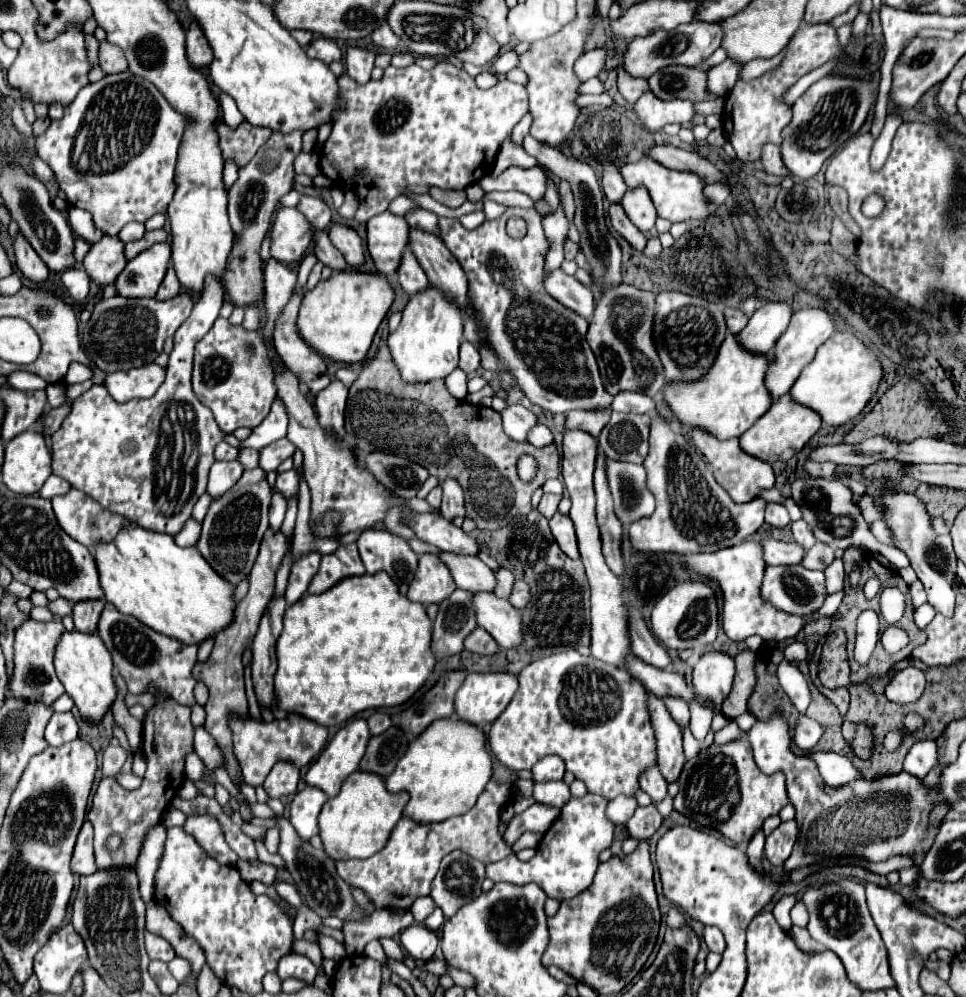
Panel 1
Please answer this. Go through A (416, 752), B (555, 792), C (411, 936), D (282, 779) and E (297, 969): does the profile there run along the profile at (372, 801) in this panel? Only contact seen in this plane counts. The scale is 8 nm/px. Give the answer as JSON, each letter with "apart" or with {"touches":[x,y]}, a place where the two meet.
{"A":{"touches":[396,792]},"B":"apart","C":"apart","D":"apart","E":"apart"}

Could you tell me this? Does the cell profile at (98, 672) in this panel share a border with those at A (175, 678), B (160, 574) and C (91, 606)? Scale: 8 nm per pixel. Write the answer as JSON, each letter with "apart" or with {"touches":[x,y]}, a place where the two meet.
{"A":{"touches":[107,649]},"B":"apart","C":{"touches":[84,632]}}

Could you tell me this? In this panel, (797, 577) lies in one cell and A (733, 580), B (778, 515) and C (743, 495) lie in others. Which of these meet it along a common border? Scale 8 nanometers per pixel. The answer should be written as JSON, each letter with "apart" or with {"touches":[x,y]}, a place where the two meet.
{"A":{"touches":[769,603]},"B":"apart","C":"apart"}

